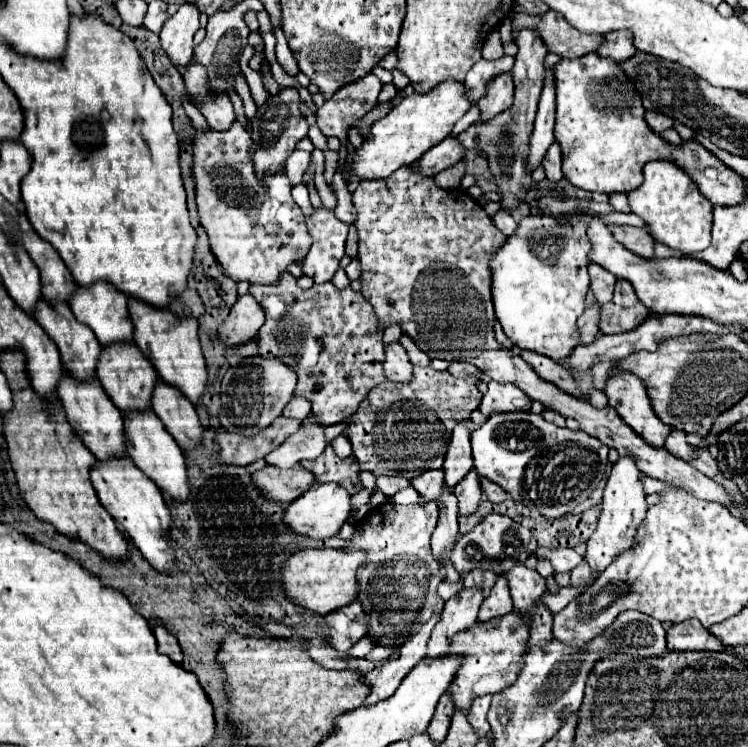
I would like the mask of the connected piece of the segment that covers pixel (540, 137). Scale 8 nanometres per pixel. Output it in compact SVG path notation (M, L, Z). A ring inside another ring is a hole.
M546 70L544 92L538 104L538 114L532 132L532 154L528 154L528 166L532 166L532 170L536 170L536 166L542 164L548 148L554 144L554 114L556 114L554 78L552 70Z

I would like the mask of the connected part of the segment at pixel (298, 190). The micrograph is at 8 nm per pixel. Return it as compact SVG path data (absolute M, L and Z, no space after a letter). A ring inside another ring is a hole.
M298 184L296 188L292 188L292 196L294 196L296 204L300 206L300 210L304 214L308 214L308 210L312 210L312 204L310 204L310 198L308 198L308 190L302 184Z

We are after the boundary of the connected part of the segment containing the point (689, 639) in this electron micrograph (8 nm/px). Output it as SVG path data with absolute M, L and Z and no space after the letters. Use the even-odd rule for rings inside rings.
M696 618L672 624L672 628L666 632L666 646L668 650L710 650L710 652L722 652L724 646L718 642Z

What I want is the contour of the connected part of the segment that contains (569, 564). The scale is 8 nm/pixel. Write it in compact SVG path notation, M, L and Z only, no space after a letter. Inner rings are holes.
M538 548L538 554L548 558L556 572L572 572L582 562L582 556L574 548Z

